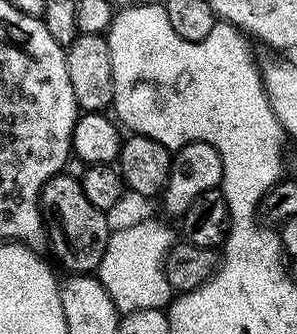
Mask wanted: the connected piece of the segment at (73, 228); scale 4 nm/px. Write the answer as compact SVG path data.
M61 172L45 184L40 193L40 208L46 223L48 246L56 253L56 258L68 269L69 275L91 275L99 268L106 253L110 231L107 228L105 211L94 208L82 192L82 184L74 173Z

